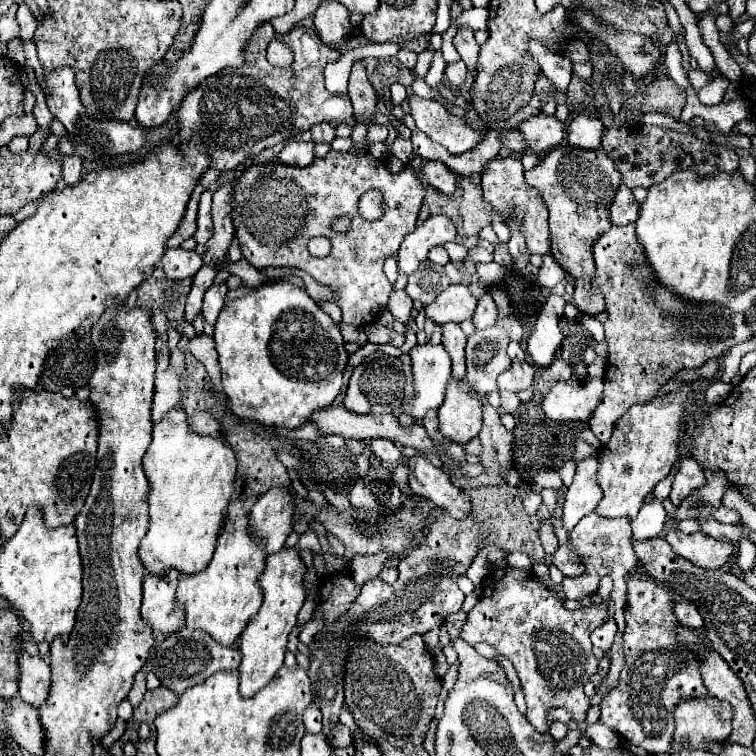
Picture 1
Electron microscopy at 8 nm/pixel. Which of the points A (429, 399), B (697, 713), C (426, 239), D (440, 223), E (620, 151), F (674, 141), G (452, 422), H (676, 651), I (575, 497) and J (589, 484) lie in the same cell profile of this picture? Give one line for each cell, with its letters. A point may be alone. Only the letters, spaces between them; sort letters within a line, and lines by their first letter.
A
B
C D
E F
G
H
I J

